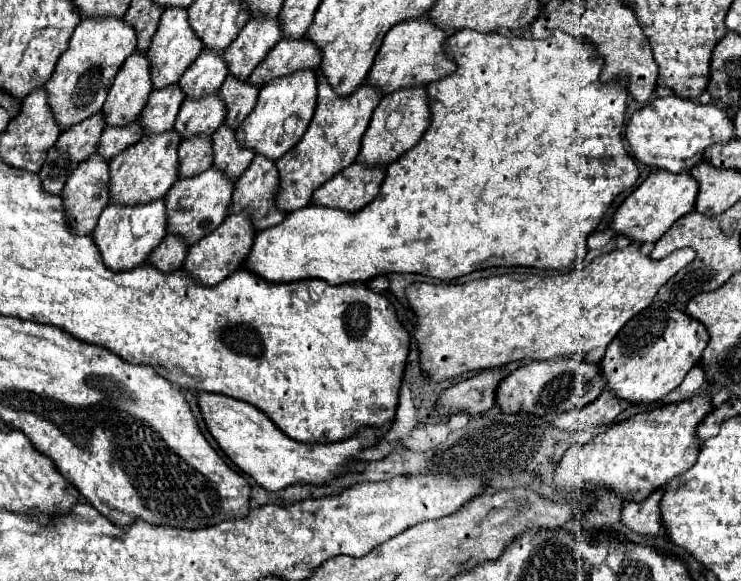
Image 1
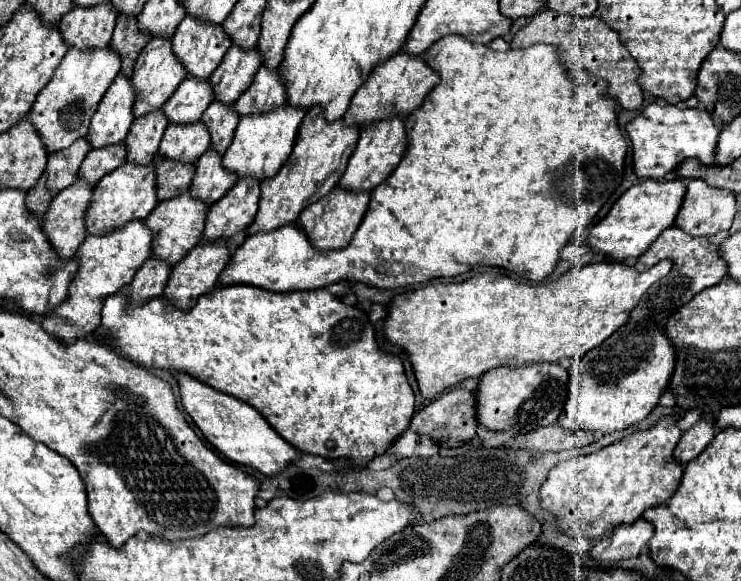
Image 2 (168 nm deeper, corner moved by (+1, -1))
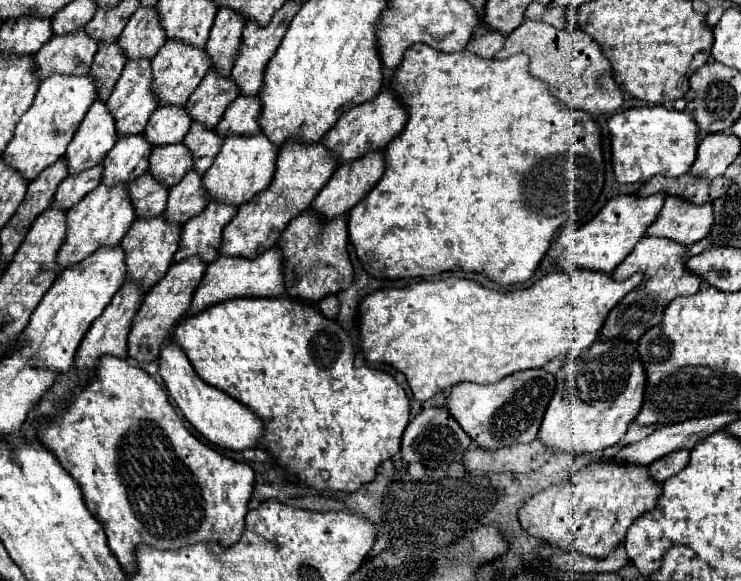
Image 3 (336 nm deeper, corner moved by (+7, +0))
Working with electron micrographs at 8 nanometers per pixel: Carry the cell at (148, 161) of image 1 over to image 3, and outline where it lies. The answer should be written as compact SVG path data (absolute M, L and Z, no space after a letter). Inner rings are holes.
M115 183L115 185L99 185L91 193L87 193L77 205L73 205L69 211L69 223L67 223L67 237L65 247L61 247L61 255L57 255L57 269L63 271L69 267L69 263L77 263L97 251L99 247L115 247L121 243L123 235L129 231L131 223L137 219L135 207L129 197L127 183Z

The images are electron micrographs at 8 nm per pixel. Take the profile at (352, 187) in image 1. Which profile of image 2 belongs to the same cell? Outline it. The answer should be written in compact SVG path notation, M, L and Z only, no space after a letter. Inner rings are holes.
M335 186L317 204L309 204L301 212L301 216L295 224L307 234L307 238L309 238L309 242L315 250L321 250L321 252L341 250L341 248L347 248L347 244L353 238L357 226L361 224L361 218L365 216L365 210L367 210L367 204L369 204L369 192L353 194L353 192L347 192L339 186Z

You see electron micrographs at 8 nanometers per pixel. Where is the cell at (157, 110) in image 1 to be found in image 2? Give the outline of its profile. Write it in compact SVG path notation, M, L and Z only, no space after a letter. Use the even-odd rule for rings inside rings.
M161 110L137 118L125 138L127 162L151 164L153 156L159 150L159 142L165 128L167 128L167 118L163 118Z

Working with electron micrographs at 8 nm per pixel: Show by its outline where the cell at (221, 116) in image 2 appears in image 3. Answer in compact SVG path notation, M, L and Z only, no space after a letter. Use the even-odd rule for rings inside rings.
M193 121L189 133L185 135L183 141L185 141L185 145L189 147L189 151L195 157L193 167L199 173L205 173L213 165L213 159L217 157L221 145L223 145L223 135L219 135L215 129L205 127L199 121Z

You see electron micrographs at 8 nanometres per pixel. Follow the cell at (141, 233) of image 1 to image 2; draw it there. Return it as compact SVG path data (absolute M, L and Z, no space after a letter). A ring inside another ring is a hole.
M133 220L125 224L123 230L115 230L111 234L87 236L77 252L79 268L73 282L69 284L69 294L61 306L43 316L43 330L65 344L75 344L75 340L85 340L93 336L95 328L101 324L103 300L119 292L119 288L131 284L137 268L141 268L141 264L151 256L151 242L153 236L143 220Z

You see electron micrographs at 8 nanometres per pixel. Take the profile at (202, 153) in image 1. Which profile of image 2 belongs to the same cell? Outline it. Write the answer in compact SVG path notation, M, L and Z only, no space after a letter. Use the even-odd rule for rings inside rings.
M159 160L155 164L155 176L157 176L157 198L161 200L171 200L179 194L185 194L191 186L191 178L195 174L193 164L183 164L175 160Z

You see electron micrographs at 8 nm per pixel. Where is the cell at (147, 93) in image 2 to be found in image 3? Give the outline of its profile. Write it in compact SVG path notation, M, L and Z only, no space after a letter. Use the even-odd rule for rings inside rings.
M129 59L125 65L125 71L121 73L121 79L117 81L117 87L113 89L111 97L107 99L107 107L111 115L115 117L117 133L143 133L147 119L157 109L157 95L153 91L153 73L151 73L151 59Z

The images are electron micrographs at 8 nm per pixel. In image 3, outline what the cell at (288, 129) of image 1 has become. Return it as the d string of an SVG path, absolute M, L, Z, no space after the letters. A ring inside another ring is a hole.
M261 131L257 135L229 135L219 155L215 157L213 165L203 175L205 189L211 193L213 201L241 205L247 199L251 199L255 193L269 187L275 173L277 155L279 155L279 147L271 143L269 137Z

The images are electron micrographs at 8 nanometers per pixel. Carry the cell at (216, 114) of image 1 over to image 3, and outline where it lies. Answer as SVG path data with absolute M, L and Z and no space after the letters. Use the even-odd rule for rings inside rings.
M171 143L153 147L151 151L151 163L149 173L157 175L165 185L177 185L183 175L193 167L193 155L189 155L189 149L185 143Z

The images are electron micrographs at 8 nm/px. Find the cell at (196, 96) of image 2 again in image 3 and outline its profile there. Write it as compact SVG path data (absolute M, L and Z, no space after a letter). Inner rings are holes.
M163 105L153 111L149 117L149 123L145 127L145 137L151 145L165 145L165 143L177 143L183 141L191 127L191 117L185 107L177 105Z

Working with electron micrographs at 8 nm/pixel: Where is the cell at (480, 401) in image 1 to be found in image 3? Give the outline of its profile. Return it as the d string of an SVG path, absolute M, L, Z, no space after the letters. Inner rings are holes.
M429 407L425 411L421 411L419 415L415 415L405 433L403 433L403 443L401 443L401 453L403 453L403 461L405 463L413 463L419 461L425 467L447 467L453 461L459 461L463 457L463 453L467 451L471 439L469 435L461 429L461 425L451 417L447 407Z

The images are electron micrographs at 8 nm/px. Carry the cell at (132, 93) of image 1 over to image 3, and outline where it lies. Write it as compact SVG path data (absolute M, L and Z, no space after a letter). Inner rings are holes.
M97 99L89 109L89 115L81 121L77 135L67 147L65 159L69 165L69 173L81 173L99 161L111 151L117 141L117 127L111 111L105 101Z

